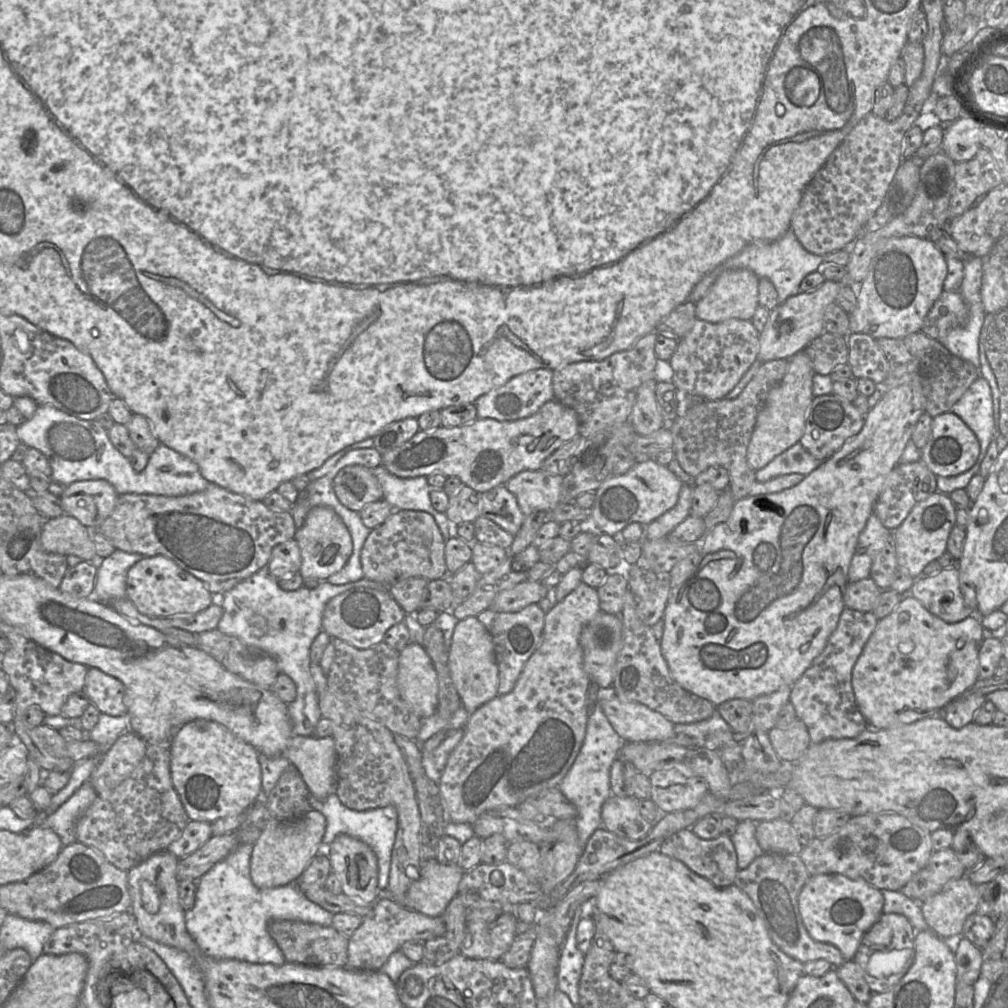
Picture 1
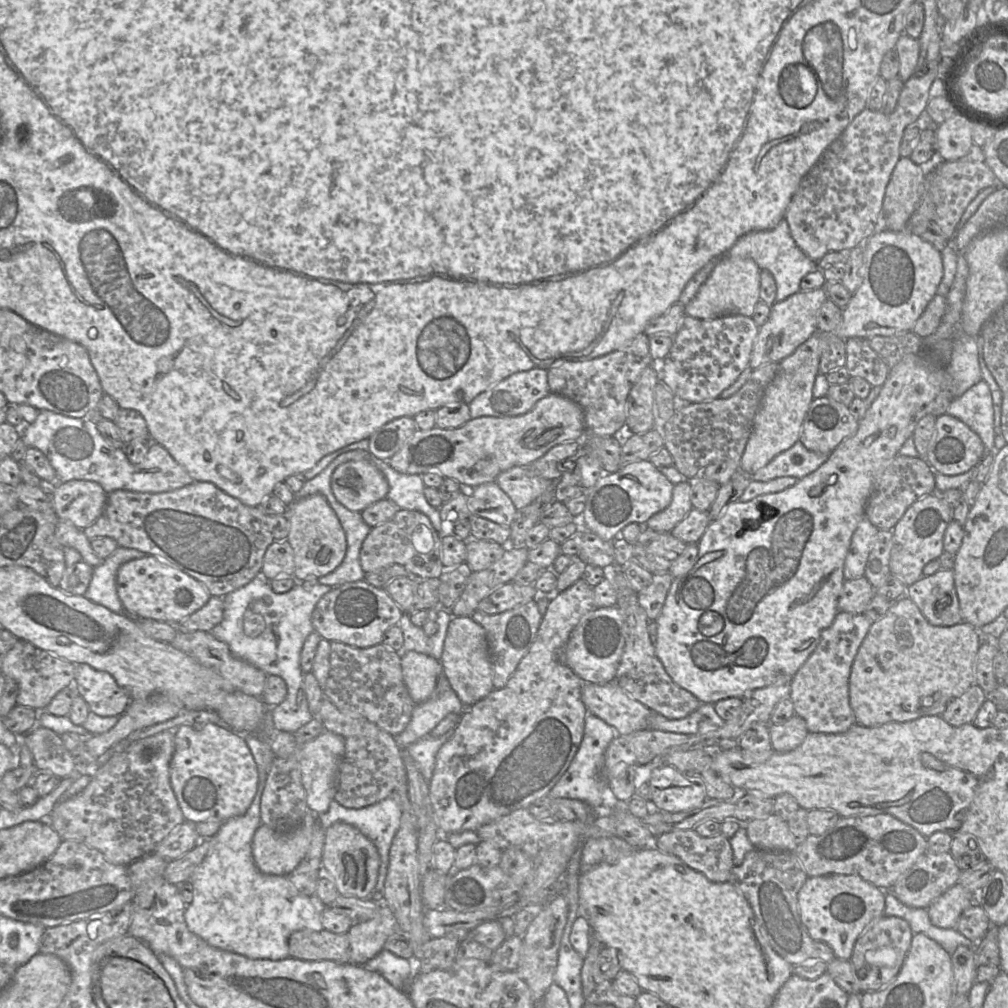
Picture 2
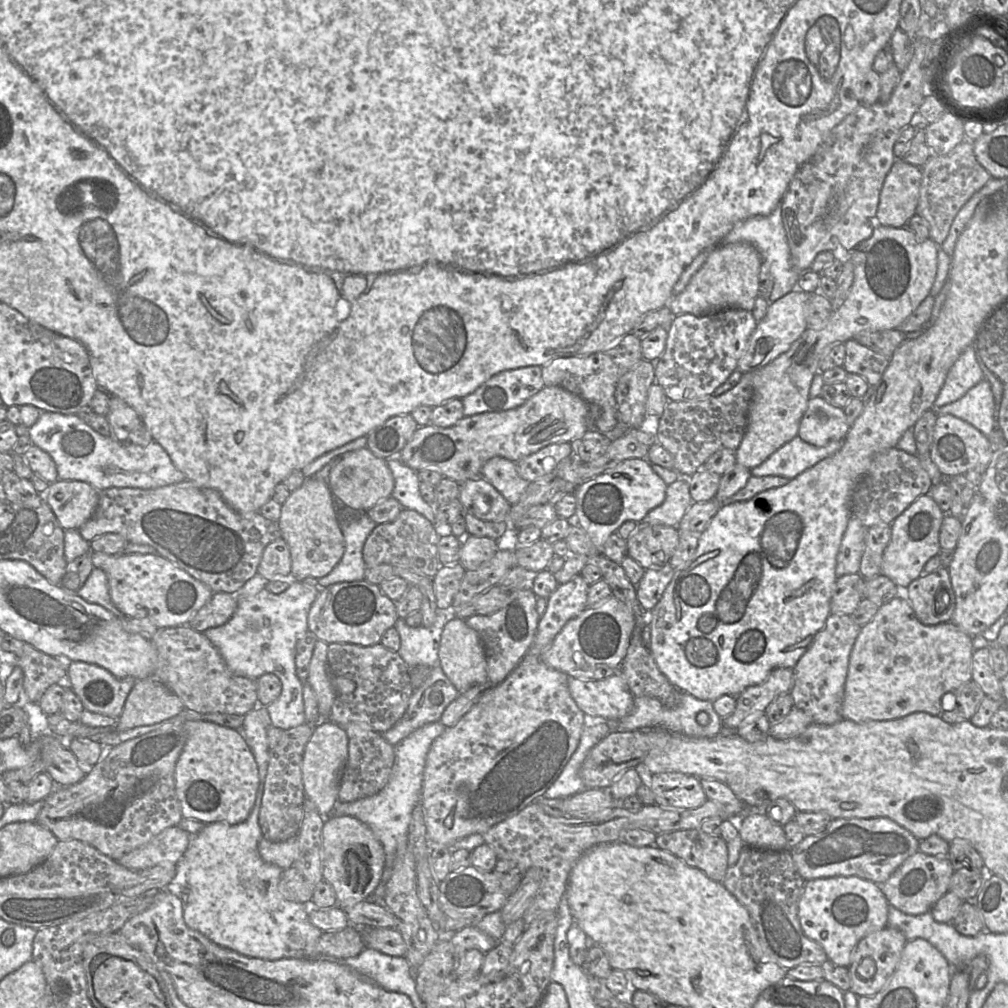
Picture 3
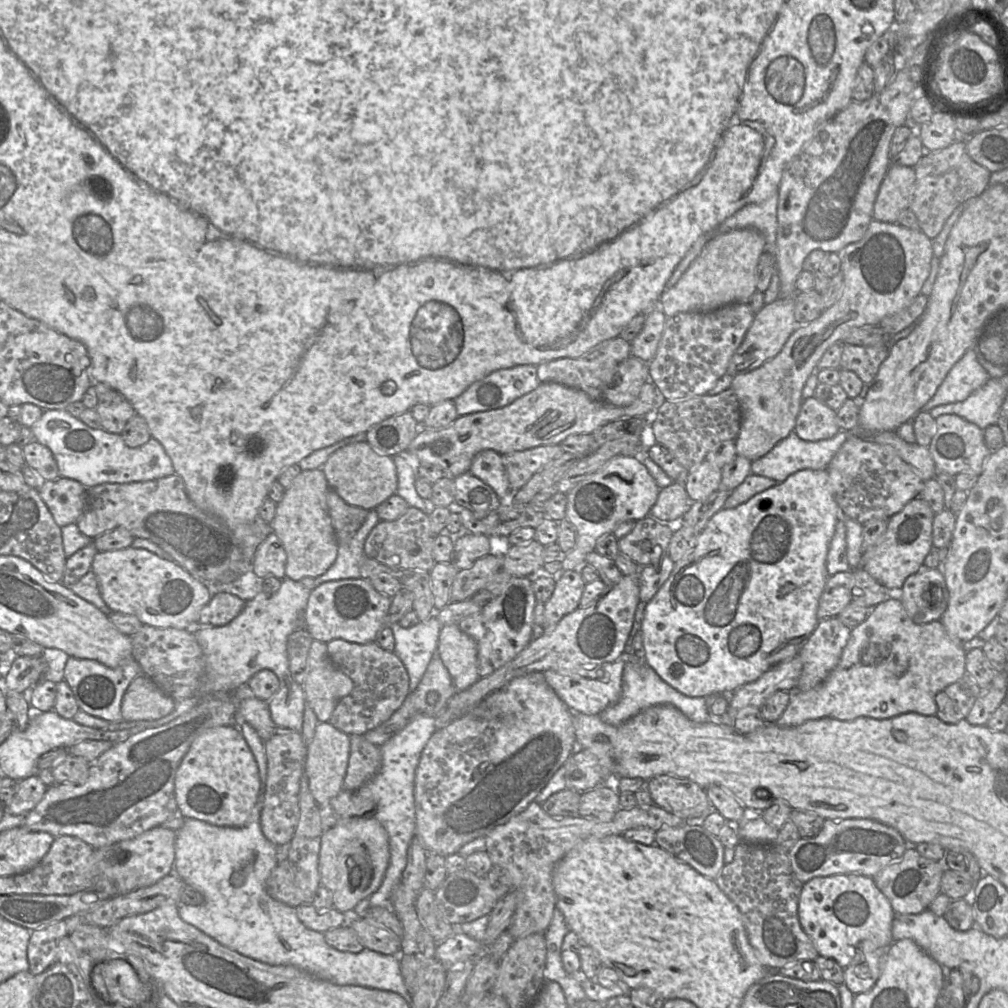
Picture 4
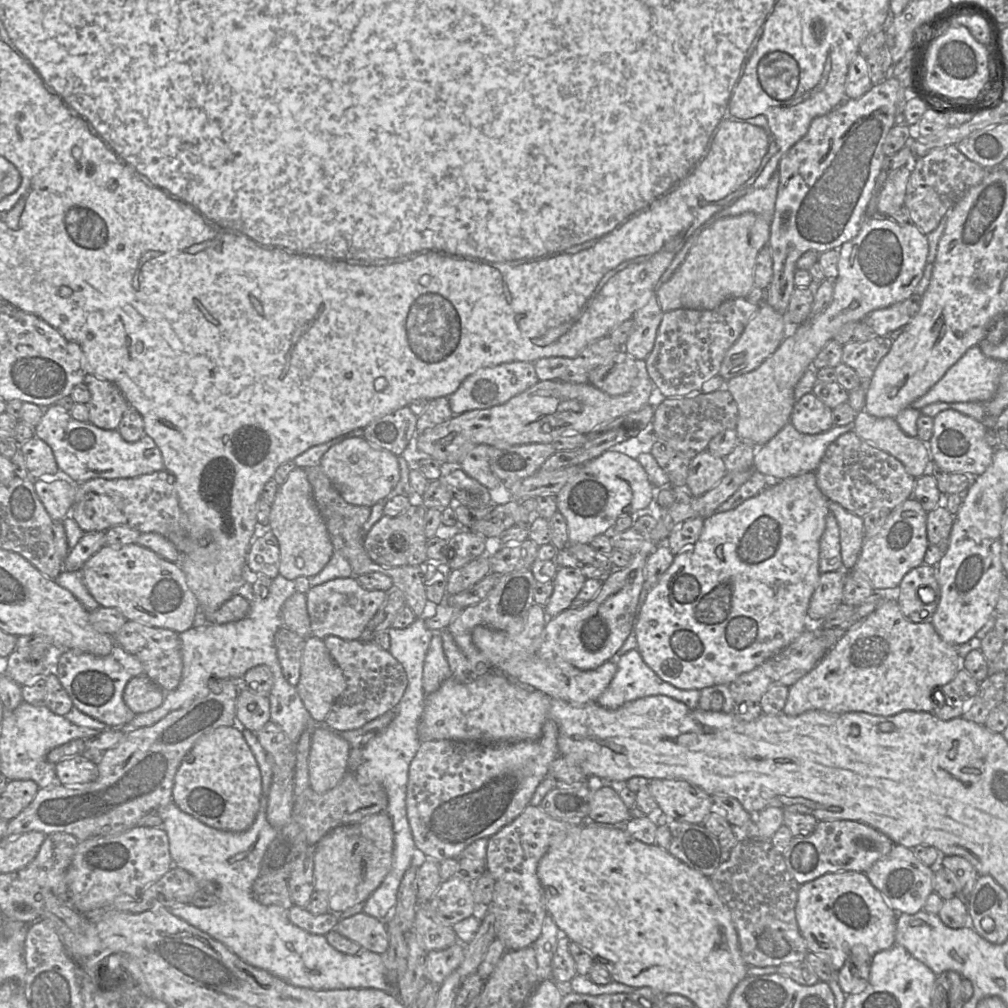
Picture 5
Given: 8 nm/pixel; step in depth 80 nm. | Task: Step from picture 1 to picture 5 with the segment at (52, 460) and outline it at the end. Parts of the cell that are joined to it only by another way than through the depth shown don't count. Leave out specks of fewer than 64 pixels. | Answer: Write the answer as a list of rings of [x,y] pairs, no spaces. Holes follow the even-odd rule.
[[[58,405],[44,410],[34,432],[50,446],[59,470],[73,483],[93,478],[133,478],[165,468],[161,450],[151,436],[144,434],[137,442],[127,442],[117,429],[103,429],[91,422],[78,421]]]

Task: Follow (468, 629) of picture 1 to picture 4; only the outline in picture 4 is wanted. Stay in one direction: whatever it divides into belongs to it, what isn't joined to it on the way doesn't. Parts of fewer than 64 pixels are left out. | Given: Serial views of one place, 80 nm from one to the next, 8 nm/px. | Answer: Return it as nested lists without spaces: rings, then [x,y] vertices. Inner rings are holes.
[[[458,625],[442,627],[437,652],[449,671],[457,691],[464,691],[479,680],[477,644]]]

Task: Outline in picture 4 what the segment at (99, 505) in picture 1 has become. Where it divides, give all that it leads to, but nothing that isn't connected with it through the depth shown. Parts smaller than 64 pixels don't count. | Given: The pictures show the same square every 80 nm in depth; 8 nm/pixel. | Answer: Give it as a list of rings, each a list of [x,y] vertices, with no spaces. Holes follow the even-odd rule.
[[[74,479],[46,480],[36,490],[60,528],[76,523],[85,509],[87,488]]]

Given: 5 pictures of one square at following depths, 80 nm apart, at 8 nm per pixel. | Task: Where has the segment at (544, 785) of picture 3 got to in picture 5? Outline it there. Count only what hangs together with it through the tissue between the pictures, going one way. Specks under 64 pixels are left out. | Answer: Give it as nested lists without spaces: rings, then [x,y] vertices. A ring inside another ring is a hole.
[[[581,566],[559,567],[553,578],[553,593],[544,606],[547,617],[555,617],[562,611],[569,609],[585,580],[586,577],[582,573]],[[547,719],[543,725],[540,737],[536,740],[499,743],[477,743],[444,739],[422,742],[409,766],[406,793],[407,818],[412,831],[418,857],[420,857],[420,859],[432,859],[437,861],[438,863],[449,858],[459,859],[462,851],[472,842],[480,838],[489,838],[490,836],[497,833],[502,827],[509,824],[517,816],[519,816],[529,804],[539,783],[546,777],[550,764],[558,756],[560,756],[558,748],[558,735],[559,729],[557,723],[552,719]]]

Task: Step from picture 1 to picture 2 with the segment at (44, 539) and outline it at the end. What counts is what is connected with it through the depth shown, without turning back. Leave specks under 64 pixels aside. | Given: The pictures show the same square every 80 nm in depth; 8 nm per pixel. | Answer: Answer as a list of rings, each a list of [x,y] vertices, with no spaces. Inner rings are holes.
[[[58,520],[54,538],[63,548],[71,547],[77,550],[82,560],[92,567],[96,567],[103,562],[93,551],[90,540],[84,534],[83,529],[77,528],[69,521]]]

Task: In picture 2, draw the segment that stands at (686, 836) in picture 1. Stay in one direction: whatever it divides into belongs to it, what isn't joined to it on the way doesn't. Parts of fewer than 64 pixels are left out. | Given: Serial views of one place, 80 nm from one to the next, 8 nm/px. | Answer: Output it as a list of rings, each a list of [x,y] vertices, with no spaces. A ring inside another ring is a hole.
[[[694,829],[675,830],[657,836],[653,841],[653,846],[664,853],[677,856],[687,866],[716,883],[728,882],[734,867],[733,850],[729,839],[723,834],[714,837],[702,837]]]

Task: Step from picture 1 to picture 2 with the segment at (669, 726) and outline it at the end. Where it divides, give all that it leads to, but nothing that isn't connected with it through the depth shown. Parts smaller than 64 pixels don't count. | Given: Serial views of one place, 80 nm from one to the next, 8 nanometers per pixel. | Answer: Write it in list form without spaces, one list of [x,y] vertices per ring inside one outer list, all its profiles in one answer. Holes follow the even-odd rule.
[[[616,681],[603,685],[584,682],[581,699],[588,713],[614,727],[617,735],[649,728],[652,711],[627,695]]]

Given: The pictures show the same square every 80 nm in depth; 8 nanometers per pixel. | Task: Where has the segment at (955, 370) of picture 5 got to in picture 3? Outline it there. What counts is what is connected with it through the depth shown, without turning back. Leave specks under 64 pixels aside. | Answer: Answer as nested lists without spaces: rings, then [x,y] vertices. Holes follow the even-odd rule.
[[[970,345],[950,368],[931,410],[957,401],[983,379],[985,377],[976,360],[974,345]]]

